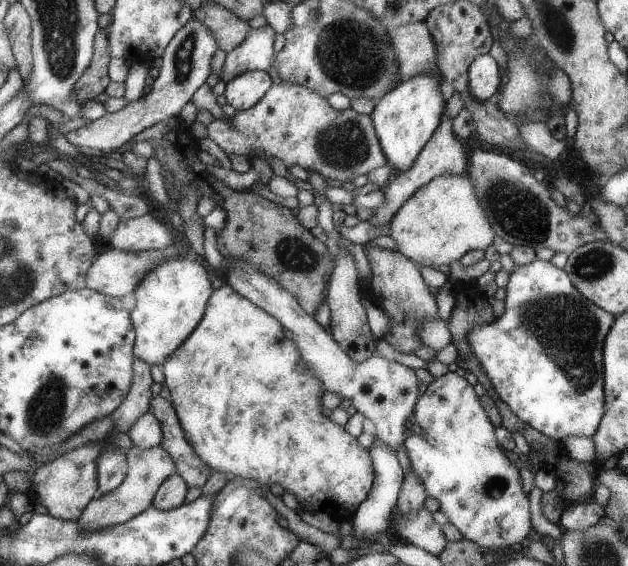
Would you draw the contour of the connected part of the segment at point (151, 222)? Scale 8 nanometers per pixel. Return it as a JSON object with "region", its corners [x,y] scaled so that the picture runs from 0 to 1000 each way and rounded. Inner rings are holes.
{"region":[[[239,376],[194,387],[174,433],[201,445],[255,442],[272,435],[272,408],[263,394],[252,390]]]}

